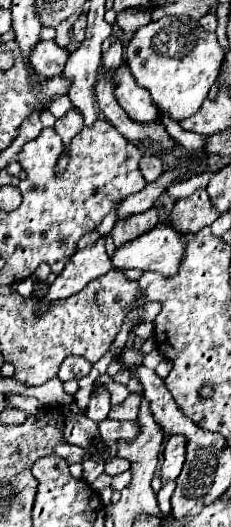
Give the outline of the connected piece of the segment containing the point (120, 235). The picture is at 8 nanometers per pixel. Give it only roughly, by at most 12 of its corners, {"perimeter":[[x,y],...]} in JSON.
{"perimeter":[[156,207],[118,219],[112,237],[124,245],[158,225]]}

